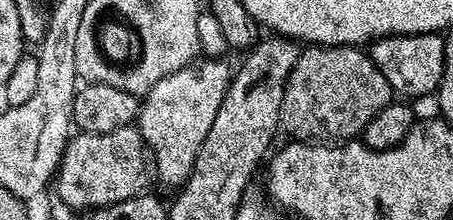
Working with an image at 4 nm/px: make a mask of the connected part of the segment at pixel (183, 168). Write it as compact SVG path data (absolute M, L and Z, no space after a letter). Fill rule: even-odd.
M199 58L190 66L161 76L155 85L148 88L142 97L137 117L139 133L143 135L143 143L153 157L153 168L167 184L182 186L191 177L193 162L197 158L197 150L201 150L201 142L205 142L205 134L209 134L209 126L213 126L213 118L217 118L217 110L227 93L227 86L233 75L232 65L226 64L223 58Z

